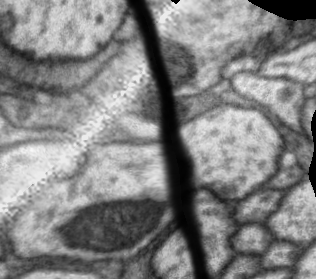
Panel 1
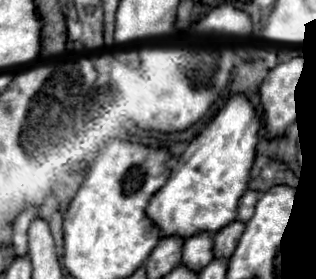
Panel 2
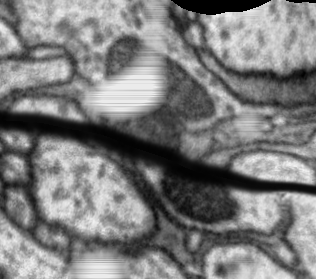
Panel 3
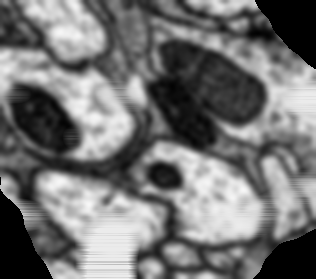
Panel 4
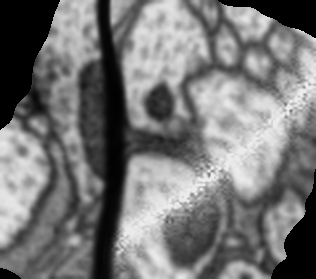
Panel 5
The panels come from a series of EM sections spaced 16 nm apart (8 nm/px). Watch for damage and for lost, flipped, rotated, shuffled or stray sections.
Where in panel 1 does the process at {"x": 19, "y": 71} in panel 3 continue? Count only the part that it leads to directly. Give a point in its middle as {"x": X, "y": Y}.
{"x": 281, "y": 97}

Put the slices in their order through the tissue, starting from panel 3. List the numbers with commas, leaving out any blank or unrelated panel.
3, 5, 4, 2, 1

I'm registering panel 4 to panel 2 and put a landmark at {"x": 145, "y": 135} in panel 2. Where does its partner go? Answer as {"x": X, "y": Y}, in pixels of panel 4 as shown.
{"x": 132, "y": 147}

